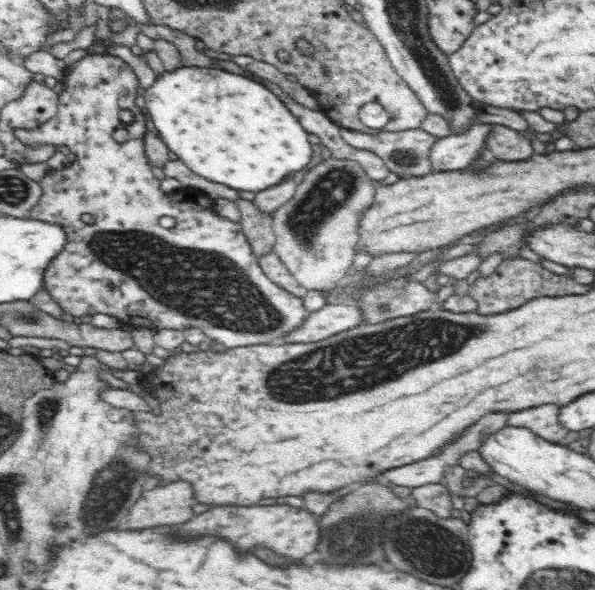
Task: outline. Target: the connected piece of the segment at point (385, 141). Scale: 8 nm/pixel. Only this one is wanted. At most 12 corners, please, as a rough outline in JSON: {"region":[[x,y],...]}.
{"region":[[341,128],[350,146],[376,153],[391,172],[436,172],[424,130],[370,133]]}

